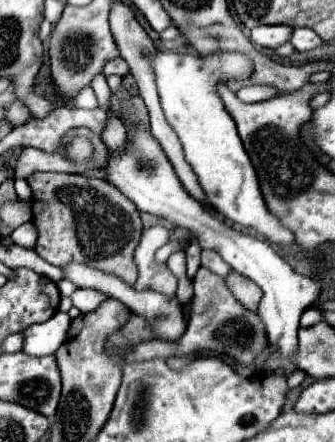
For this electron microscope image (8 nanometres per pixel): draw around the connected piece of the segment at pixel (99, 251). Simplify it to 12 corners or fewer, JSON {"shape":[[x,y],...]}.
{"shape":[[30,176],[34,252],[128,284],[134,202],[106,180]]}

